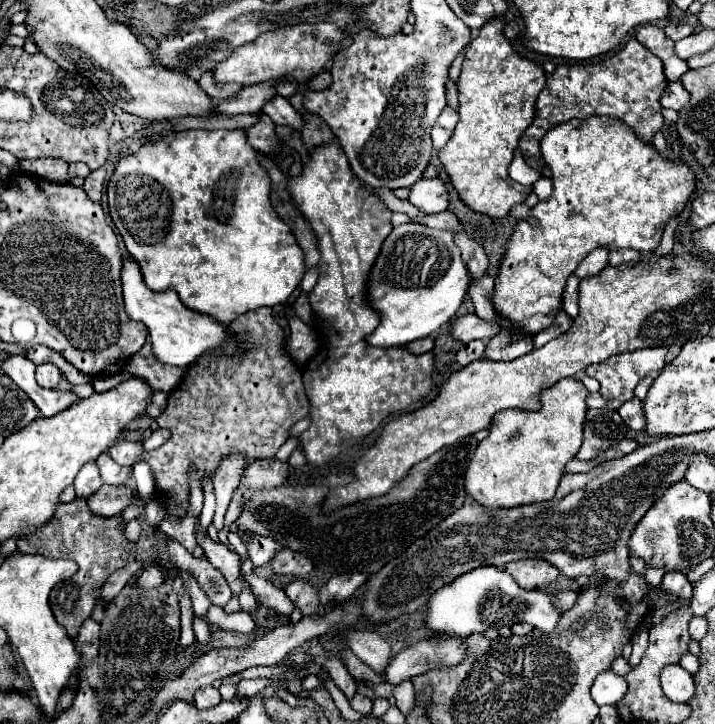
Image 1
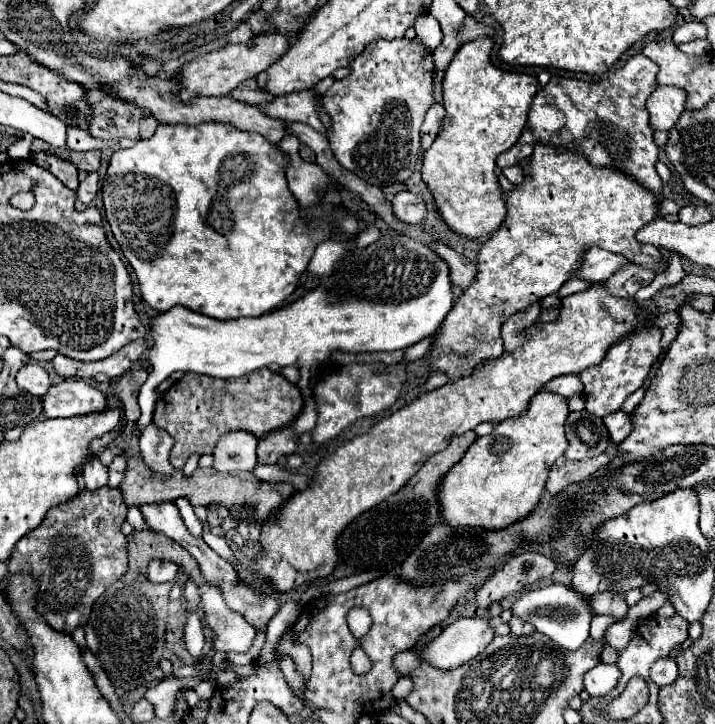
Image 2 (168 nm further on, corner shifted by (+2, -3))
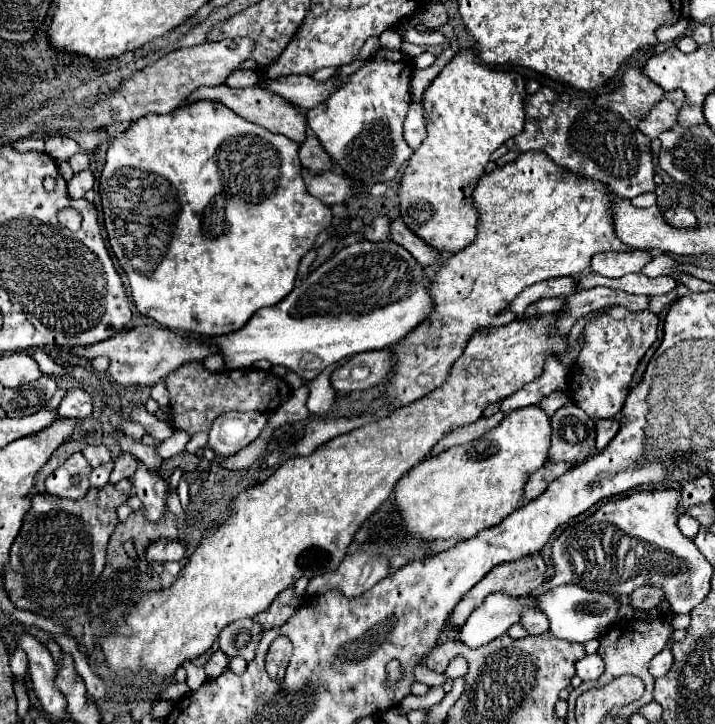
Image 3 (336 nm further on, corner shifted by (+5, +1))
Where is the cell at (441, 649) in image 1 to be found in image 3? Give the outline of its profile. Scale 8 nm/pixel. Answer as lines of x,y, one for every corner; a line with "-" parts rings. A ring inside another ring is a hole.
493,593
493,595
489,595
489,597
485,597
485,601
483,601
483,605
481,607
477,607
473,613
471,613
471,617
467,619
467,623
459,629
459,641
461,643
465,643
465,645
469,645
469,647
483,647
483,645
487,645
489,641
493,641
493,639
497,639
499,635
503,635
503,633
507,633
507,629
511,627
511,625
515,625
515,623
519,623
519,619
521,619
521,611
525,609
529,605
529,609
535,609
535,611
539,611
539,607
537,607
537,597
511,597
511,595
507,595
507,593

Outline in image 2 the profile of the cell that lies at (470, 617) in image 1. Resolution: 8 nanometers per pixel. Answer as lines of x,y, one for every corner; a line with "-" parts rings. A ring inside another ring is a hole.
548,585
548,587
528,591
524,597
520,597
516,603
510,605
510,611
514,611
514,617
530,617
532,613
536,613
536,617
542,617
542,619
534,621
536,631
544,633
546,637
556,641
560,647
570,649
570,651
578,649
586,641
588,629
590,629
590,619
594,615
586,603
586,597
580,593
574,593
574,591
570,595
570,589
564,585

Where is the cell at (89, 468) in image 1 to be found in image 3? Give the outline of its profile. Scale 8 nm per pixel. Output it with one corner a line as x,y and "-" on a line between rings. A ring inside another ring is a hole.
103,463
99,467
93,469
89,481
91,481
91,487
103,487
107,481
109,481
109,475
113,471
113,463

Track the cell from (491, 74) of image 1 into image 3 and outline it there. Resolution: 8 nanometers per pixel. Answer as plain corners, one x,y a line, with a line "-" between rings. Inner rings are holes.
471,49
459,51
451,63
431,81
431,85
423,93
423,115
427,137
413,151
407,161
407,169
399,181
399,209
405,225
425,243
429,243
437,251
457,253
465,249
477,235
477,209
473,205
473,189
479,177
485,173
485,165
489,163
491,153
501,147
507,139
519,135
525,123
525,81
519,73
505,73
483,67
475,61
475,53

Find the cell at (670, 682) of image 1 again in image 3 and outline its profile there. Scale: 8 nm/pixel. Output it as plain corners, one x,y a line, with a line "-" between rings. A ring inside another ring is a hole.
667,645
661,653
657,653
651,663
649,663
649,671
653,677
663,677
673,665
673,653
671,653
671,647

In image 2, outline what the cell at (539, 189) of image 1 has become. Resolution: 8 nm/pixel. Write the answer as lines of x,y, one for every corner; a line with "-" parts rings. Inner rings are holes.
520,164
502,169
503,175
513,184
523,182
523,168

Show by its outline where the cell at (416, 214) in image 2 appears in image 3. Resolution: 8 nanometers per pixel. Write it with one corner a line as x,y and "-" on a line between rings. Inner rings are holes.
385,213
377,215
371,225
365,227
363,237
367,241
385,241
389,237
389,217

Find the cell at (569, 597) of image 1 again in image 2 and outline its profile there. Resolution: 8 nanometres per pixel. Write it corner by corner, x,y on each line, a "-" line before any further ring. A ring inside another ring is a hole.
596,593
588,597
588,603
594,613
598,615
612,615
616,619
622,619
628,613
628,605
624,601
622,593

